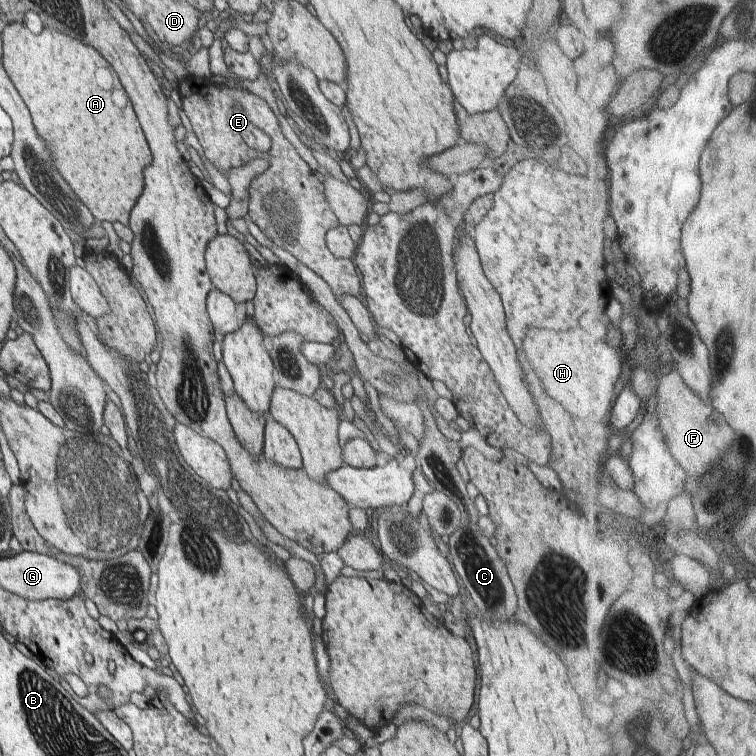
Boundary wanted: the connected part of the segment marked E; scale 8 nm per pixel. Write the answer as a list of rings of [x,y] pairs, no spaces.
[[[192,74],[178,82],[177,90],[206,158],[225,177],[230,168],[256,172],[247,189],[247,218],[268,236],[268,240],[274,240],[277,246],[323,278],[337,298],[344,293],[361,298],[363,286],[354,260],[336,258],[325,243],[326,233],[340,224],[325,197],[323,180],[284,137],[279,121],[266,101],[245,89],[219,85]]]

